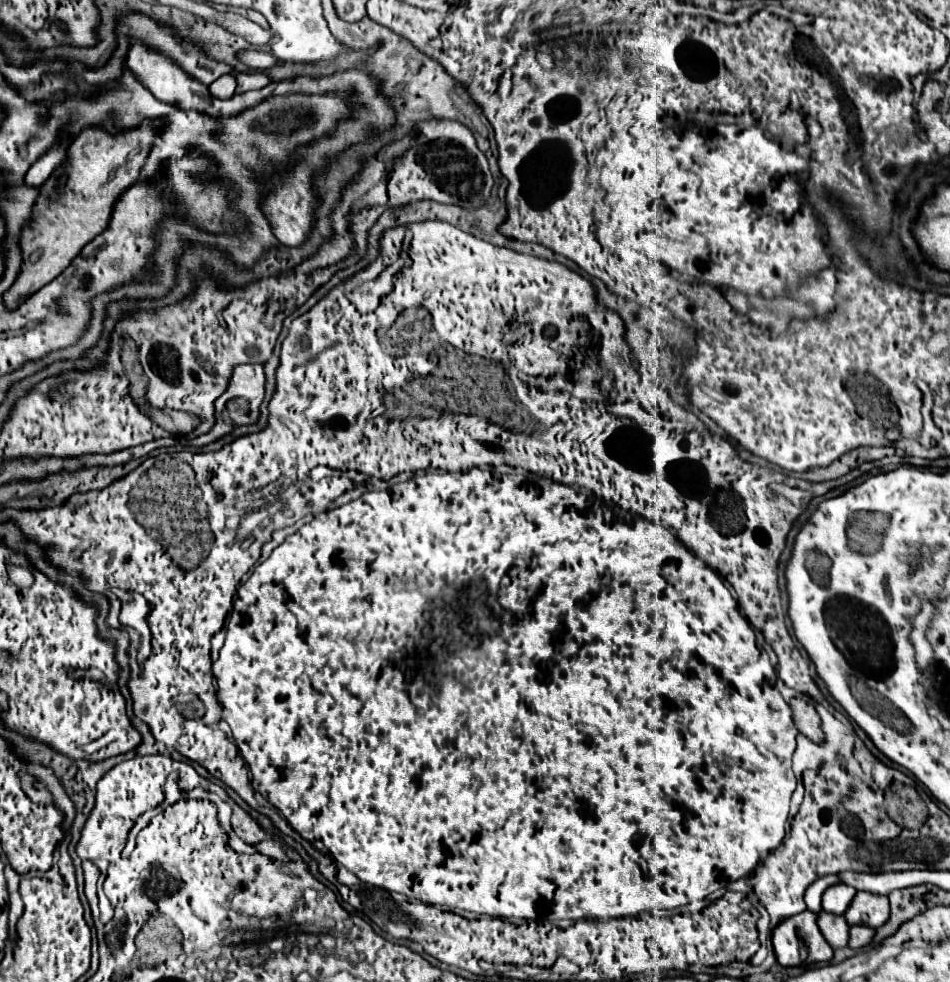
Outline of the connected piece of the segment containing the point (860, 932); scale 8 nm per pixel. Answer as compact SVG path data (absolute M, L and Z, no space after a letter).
M863 924L851 926L851 930L849 930L849 944L847 946L853 948L853 950L863 948L865 944L869 944L873 934L875 934L875 930L871 926L863 926Z

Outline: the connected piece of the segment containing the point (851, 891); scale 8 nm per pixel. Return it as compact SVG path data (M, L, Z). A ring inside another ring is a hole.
M835 884L835 886L827 888L823 894L823 910L841 916L841 914L845 914L853 896L855 896L855 888L847 886L847 884Z

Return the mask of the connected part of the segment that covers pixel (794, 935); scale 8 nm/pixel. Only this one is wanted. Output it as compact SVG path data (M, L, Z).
M809 910L783 920L773 930L773 946L775 958L781 966L799 966L801 964L801 946L807 946L807 960L805 962L829 962L833 958L831 946L823 938L815 914Z

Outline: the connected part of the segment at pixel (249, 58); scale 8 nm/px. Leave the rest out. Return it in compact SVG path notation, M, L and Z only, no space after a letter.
M257 50L241 52L239 58L241 58L245 64L249 64L251 68L255 68L255 70L267 70L267 68L271 68L271 66L277 62L275 56L271 56L269 52L257 52Z

